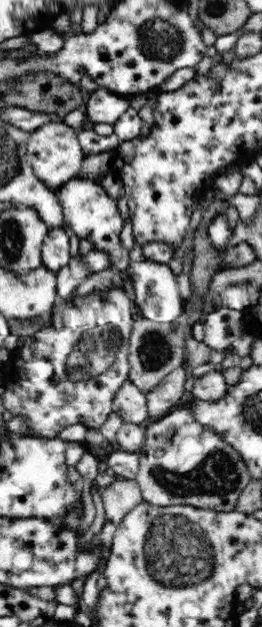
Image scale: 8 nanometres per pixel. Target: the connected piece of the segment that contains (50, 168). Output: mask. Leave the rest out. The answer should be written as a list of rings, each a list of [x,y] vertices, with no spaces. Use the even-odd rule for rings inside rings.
[[[49,122],[30,133],[27,143],[29,164],[32,166],[35,177],[53,191],[57,191],[58,188],[79,177],[78,174],[86,156],[79,144],[78,135],[67,125]]]

